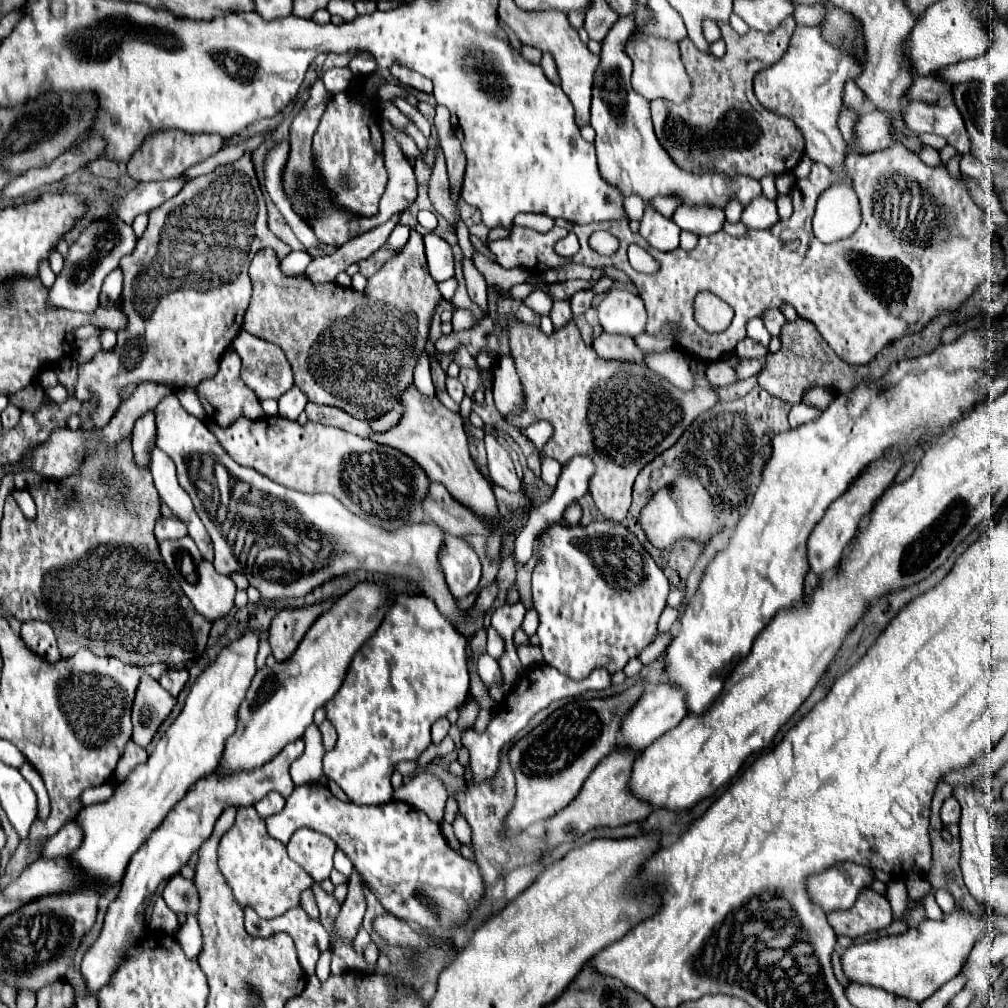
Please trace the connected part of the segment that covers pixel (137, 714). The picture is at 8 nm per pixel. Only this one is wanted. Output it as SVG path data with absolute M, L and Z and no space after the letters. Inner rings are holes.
M144 674L140 680L140 690L136 692L136 702L132 706L132 740L140 746L148 746L160 724L172 712L174 704L176 700L158 684L158 680Z

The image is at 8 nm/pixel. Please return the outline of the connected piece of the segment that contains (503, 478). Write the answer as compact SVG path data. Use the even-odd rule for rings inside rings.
M486 434L486 452L488 452L488 468L494 484L506 488L508 492L522 490L522 480L514 472L514 464L510 454L492 434Z

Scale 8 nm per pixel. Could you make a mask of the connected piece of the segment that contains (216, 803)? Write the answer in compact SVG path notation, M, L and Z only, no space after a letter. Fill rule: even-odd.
M296 740L288 744L272 762L264 764L260 770L252 772L240 772L240 774L230 774L226 778L220 778L216 772L204 778L204 782L196 782L192 790L184 796L184 802L164 818L162 826L154 830L152 838L132 856L132 862L128 864L128 870L124 874L122 888L116 896L116 900L110 904L106 918L104 918L104 928L98 936L98 940L92 944L92 948L84 954L82 960L82 976L86 980L86 988L90 994L98 994L110 980L112 974L120 968L124 962L128 950L138 944L140 934L146 932L146 922L144 922L144 912L160 886L160 882L172 878L174 874L180 872L180 868L188 862L190 854L196 852L202 842L212 834L212 828L222 814L222 810L230 804L234 806L252 806L256 800L264 798L268 792L280 792L284 798L292 794L294 782L290 778L290 764L300 758L304 752L304 742Z

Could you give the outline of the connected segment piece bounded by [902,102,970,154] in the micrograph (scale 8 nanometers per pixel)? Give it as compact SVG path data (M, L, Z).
M910 102L904 108L904 122L906 126L920 134L930 132L936 136L946 138L948 144L952 144L960 154L966 154L970 150L968 132L964 126L964 120L954 104L950 106L938 106L938 104L924 104L924 102Z

